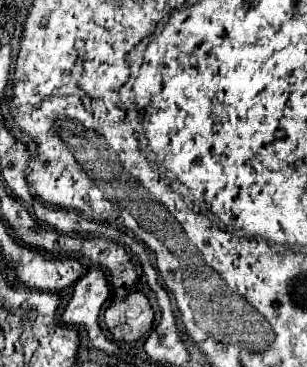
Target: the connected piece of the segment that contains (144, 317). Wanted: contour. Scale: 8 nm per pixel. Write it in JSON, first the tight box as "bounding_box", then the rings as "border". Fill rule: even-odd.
{"bounding_box":[105,291,153,343],"border":[[[141,291],[129,293],[123,301],[105,309],[105,325],[115,341],[131,343],[143,337],[153,325],[153,309]]]}

